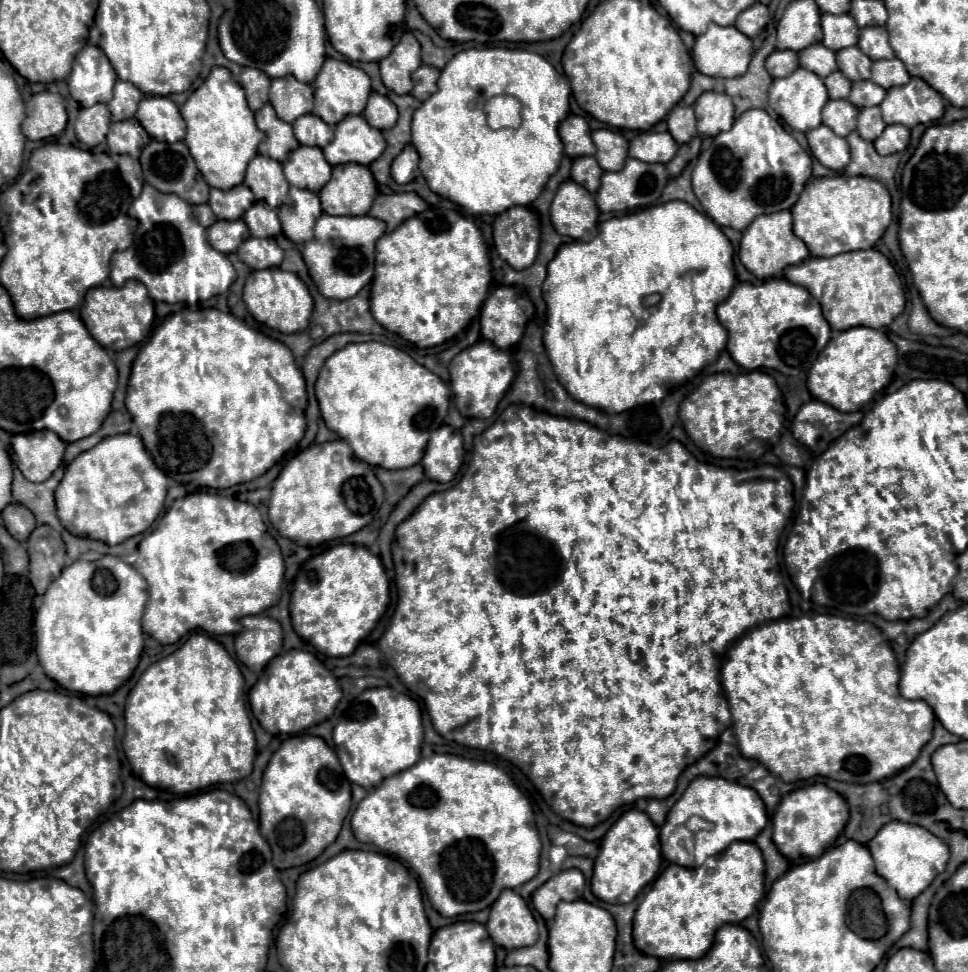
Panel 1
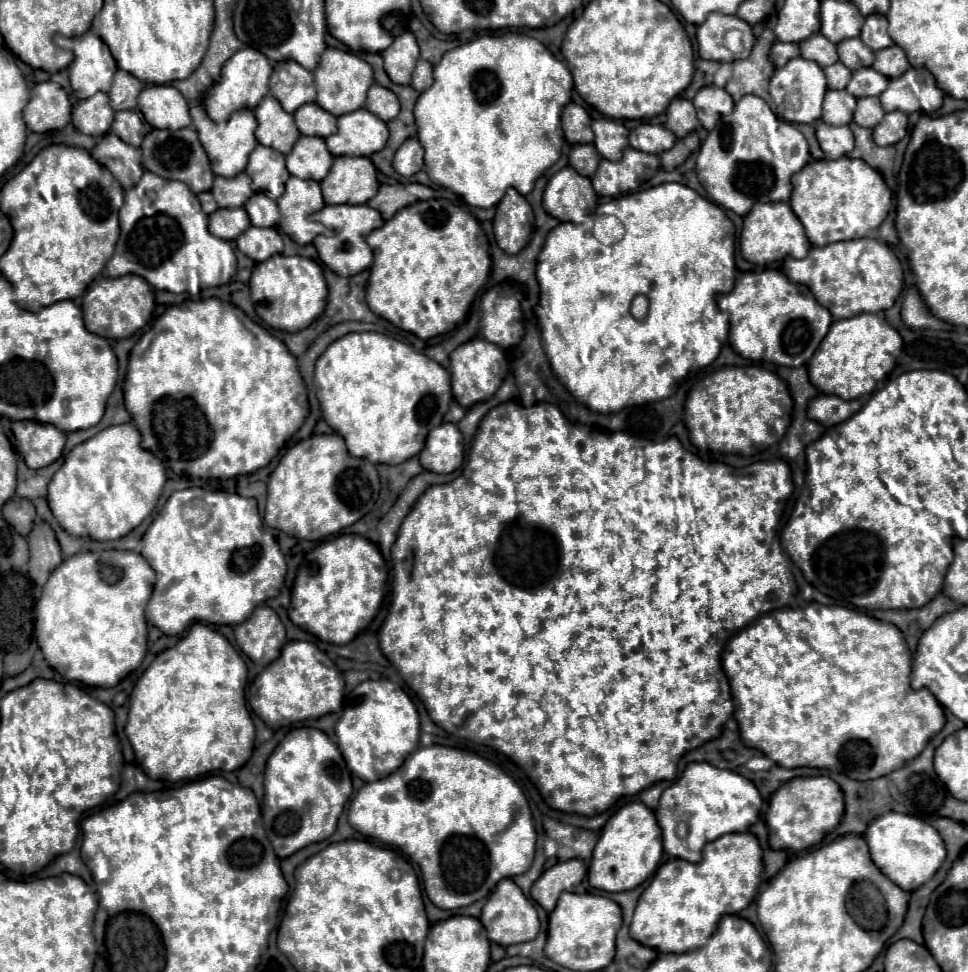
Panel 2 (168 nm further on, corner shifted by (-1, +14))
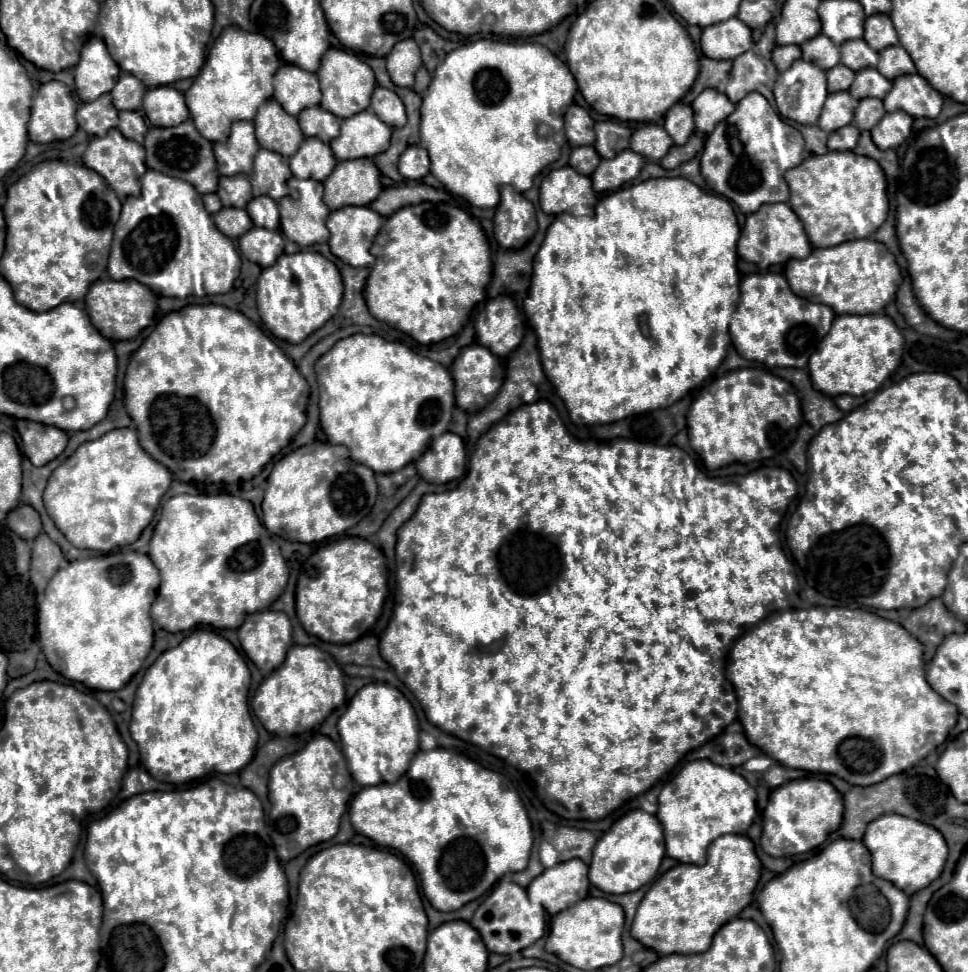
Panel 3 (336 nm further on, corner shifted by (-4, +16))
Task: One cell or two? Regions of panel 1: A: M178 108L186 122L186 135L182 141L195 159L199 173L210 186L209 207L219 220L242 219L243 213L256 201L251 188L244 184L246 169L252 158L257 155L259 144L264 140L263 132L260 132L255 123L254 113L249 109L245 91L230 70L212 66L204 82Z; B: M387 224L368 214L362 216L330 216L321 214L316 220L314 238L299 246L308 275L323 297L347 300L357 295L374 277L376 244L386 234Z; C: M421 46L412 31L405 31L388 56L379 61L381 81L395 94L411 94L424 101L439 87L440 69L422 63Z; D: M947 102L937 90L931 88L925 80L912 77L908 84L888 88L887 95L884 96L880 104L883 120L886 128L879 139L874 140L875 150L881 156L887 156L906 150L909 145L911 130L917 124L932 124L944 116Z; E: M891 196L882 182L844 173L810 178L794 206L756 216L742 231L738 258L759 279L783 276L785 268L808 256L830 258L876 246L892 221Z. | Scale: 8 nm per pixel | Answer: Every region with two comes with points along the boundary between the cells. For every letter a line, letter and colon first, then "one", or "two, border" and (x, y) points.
A: two, border (243, 183), (241, 182), (227, 189), (210, 188)
B: one
C: two, border (422, 63), (413, 73), (413, 81), (415, 83), (410, 93)
D: two, border (886, 125), (901, 123), (910, 128)
E: two, border (790, 209), (792, 231), (804, 243), (810, 254)

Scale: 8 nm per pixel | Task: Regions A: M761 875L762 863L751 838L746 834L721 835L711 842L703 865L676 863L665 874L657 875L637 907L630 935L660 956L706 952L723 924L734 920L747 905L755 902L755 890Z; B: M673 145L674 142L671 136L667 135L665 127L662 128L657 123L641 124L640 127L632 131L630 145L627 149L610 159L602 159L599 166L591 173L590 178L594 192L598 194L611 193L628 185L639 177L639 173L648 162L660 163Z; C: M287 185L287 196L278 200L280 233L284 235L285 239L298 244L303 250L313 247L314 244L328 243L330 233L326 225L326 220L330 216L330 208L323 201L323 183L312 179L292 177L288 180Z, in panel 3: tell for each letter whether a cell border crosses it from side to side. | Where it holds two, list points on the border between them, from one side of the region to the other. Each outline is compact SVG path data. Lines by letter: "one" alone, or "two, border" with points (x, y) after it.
A: one
B: two, border (628, 146), (638, 154), (648, 161)
C: one

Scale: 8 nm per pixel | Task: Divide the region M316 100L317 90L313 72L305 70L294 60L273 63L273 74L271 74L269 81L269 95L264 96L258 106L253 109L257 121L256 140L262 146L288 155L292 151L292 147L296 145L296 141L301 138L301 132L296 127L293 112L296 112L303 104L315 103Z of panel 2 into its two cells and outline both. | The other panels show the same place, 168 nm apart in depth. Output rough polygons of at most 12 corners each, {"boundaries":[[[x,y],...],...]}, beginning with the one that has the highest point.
{"boundaries":[[[273,63],[269,95],[284,111],[315,103],[313,72]],[[271,95],[253,113],[260,145],[288,155],[301,138]]]}

